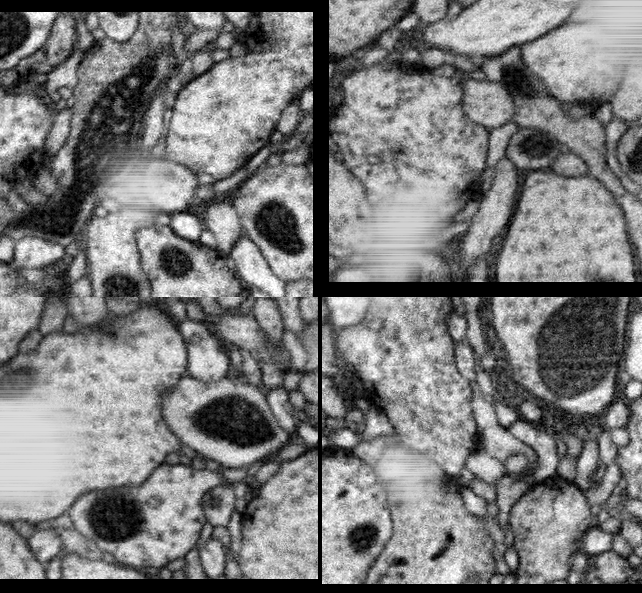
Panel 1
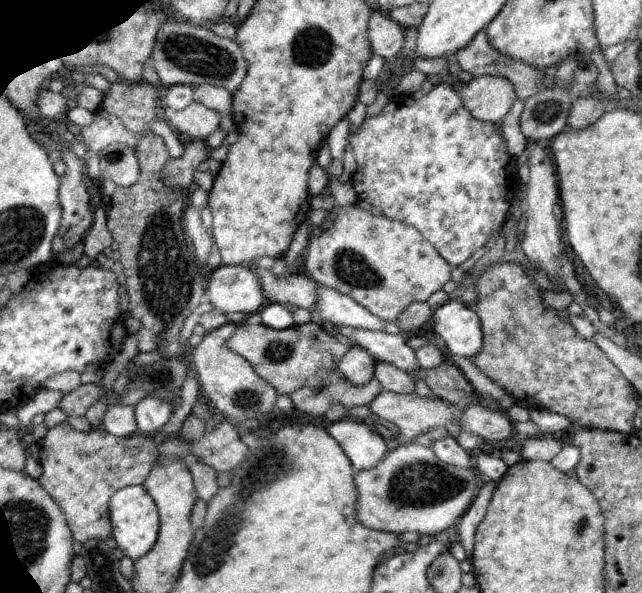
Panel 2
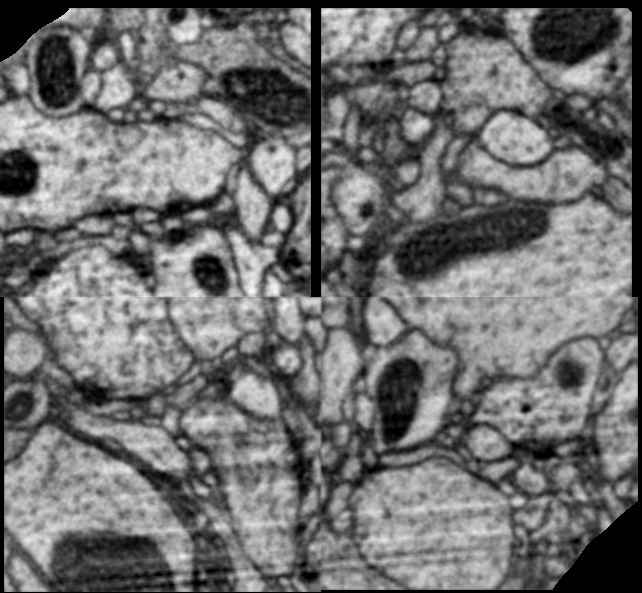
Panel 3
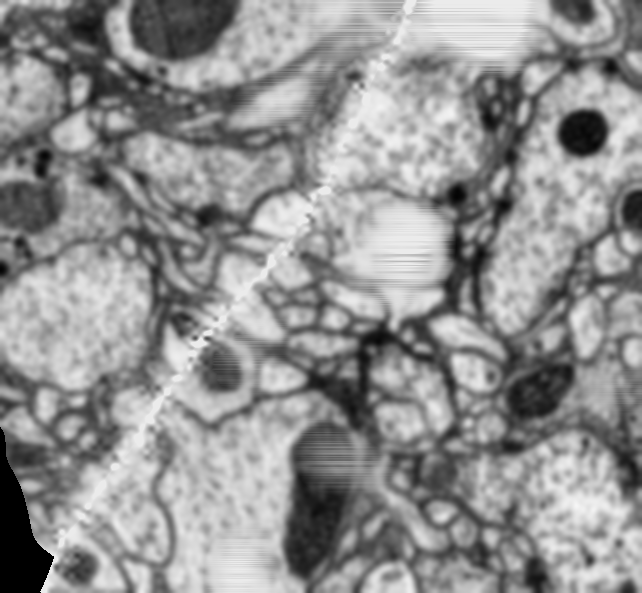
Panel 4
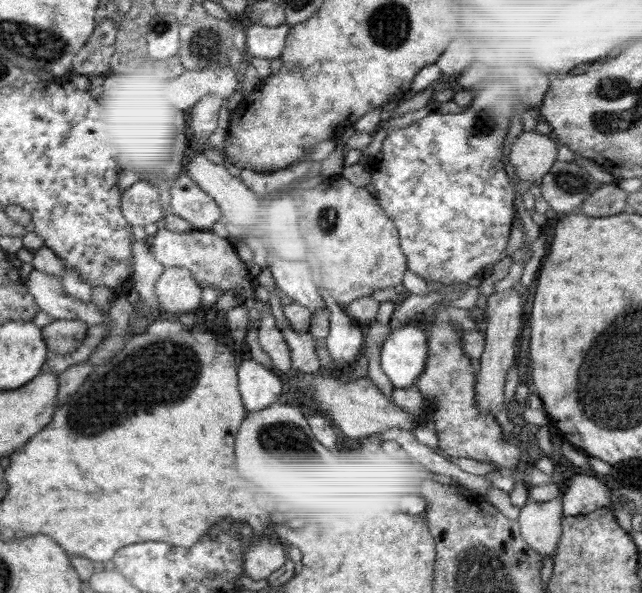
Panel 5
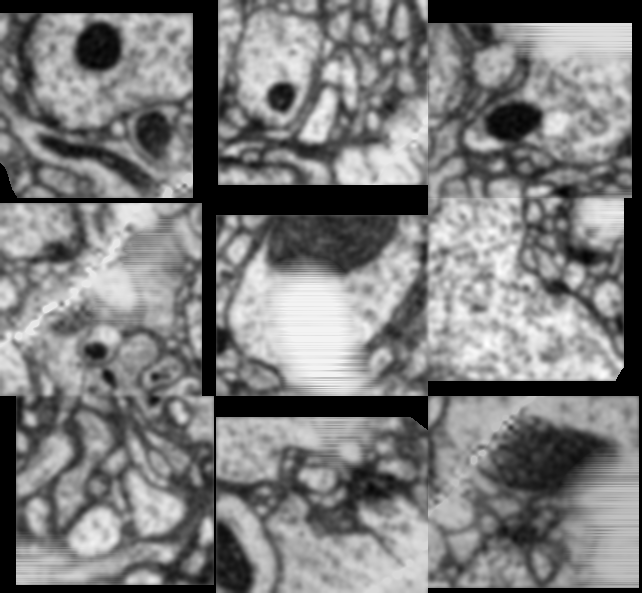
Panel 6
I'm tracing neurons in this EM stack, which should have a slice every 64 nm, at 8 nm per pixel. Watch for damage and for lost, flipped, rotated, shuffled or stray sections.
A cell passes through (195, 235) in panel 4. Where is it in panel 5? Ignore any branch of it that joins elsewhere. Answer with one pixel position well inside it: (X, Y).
(424, 457)

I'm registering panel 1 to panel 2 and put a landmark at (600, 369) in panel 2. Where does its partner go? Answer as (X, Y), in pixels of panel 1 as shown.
(456, 404)

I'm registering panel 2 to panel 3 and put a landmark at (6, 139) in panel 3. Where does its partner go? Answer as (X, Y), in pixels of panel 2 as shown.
(282, 30)

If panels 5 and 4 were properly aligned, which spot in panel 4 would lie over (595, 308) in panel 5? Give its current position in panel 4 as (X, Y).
(257, 14)

